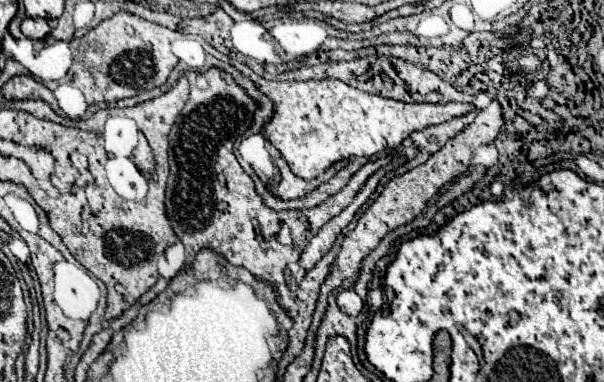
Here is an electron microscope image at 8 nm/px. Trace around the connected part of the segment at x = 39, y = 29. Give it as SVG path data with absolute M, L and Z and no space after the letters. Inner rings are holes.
M25 17L21 23L21 31L32 40L40 40L50 34L51 28L46 19Z

